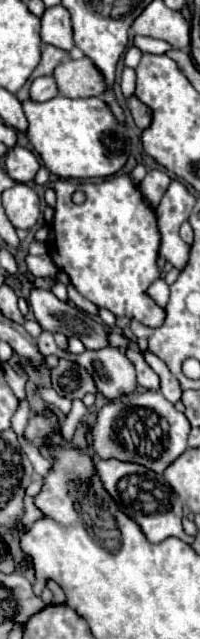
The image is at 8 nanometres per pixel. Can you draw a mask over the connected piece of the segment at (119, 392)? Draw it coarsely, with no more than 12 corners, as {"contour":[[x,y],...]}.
{"contour":[[117,348],[63,354],[85,368],[107,400],[137,390],[135,368]]}

